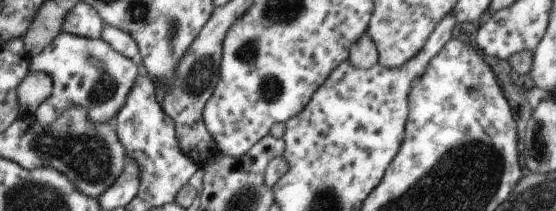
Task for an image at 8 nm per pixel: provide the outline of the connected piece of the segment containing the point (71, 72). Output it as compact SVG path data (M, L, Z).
M62 31L39 54L29 58L29 69L47 73L53 81L50 97L34 112L44 126L50 126L72 106L87 108L89 118L97 125L113 123L139 75L136 62L112 49L102 38L90 39Z

